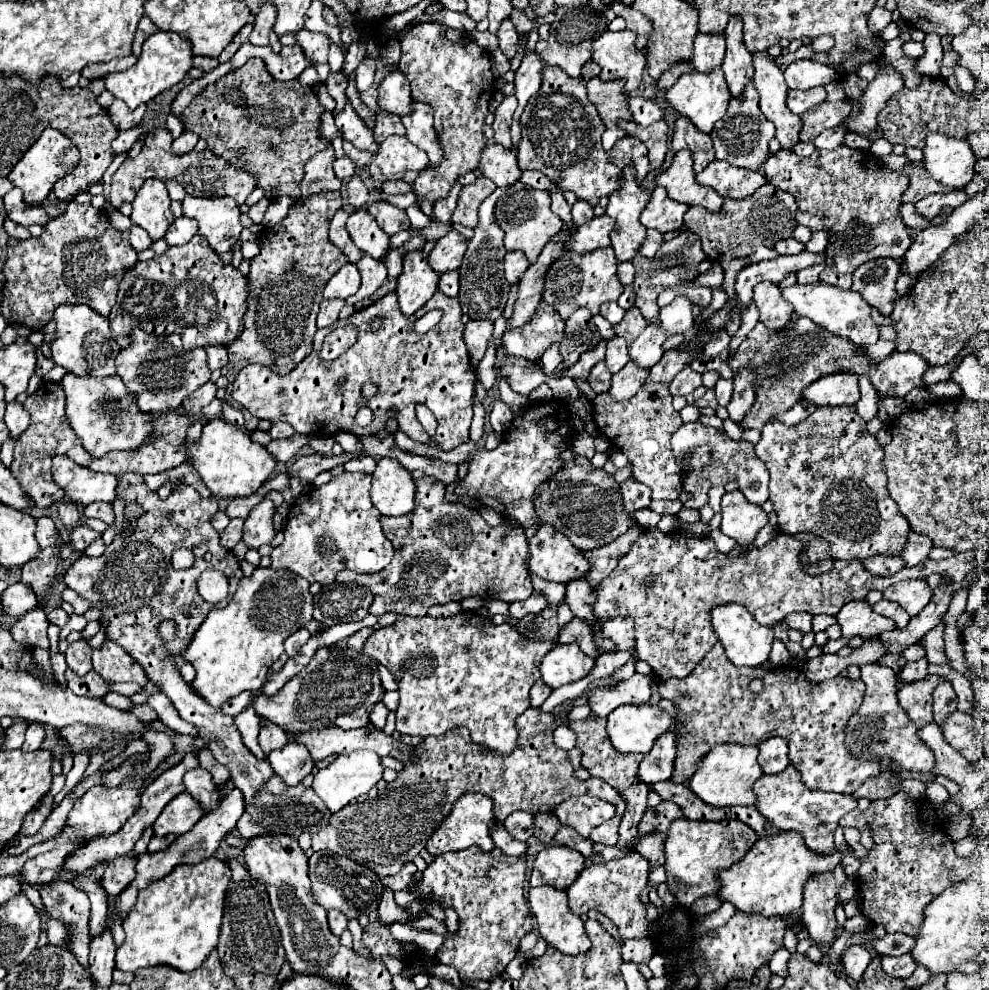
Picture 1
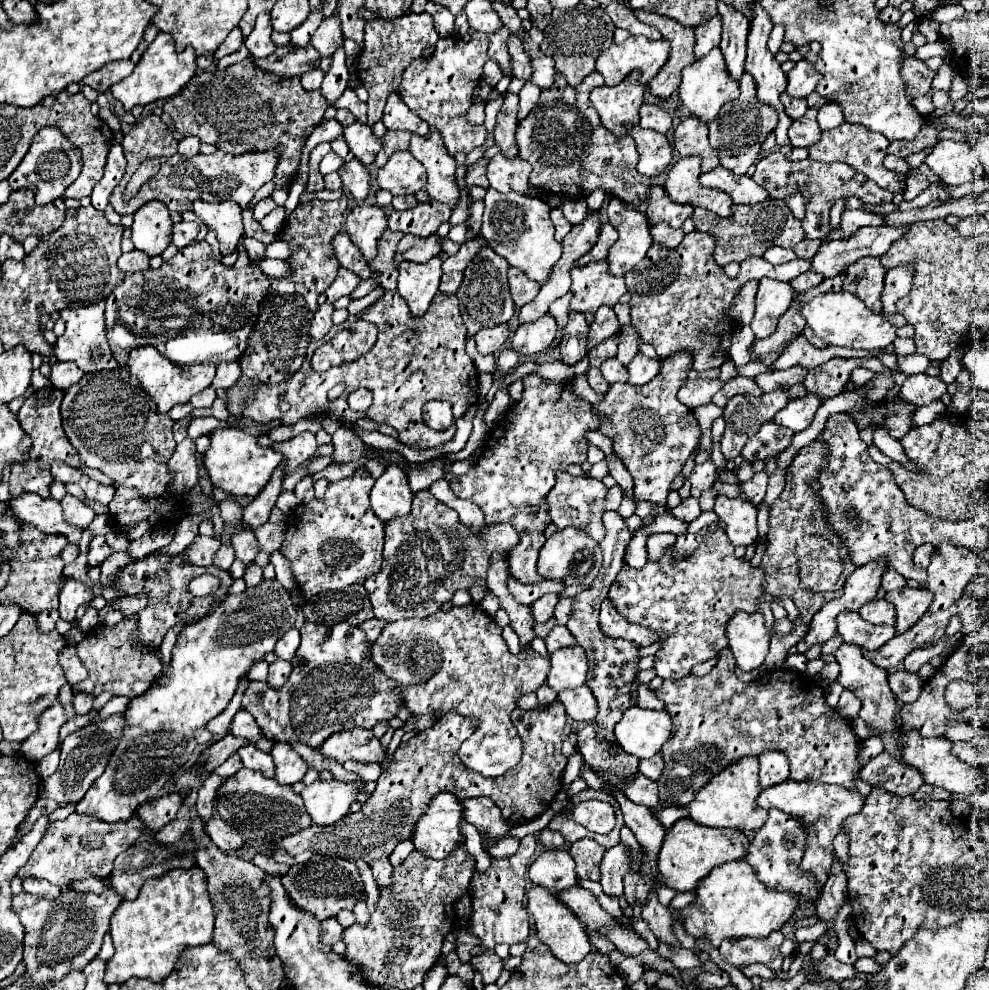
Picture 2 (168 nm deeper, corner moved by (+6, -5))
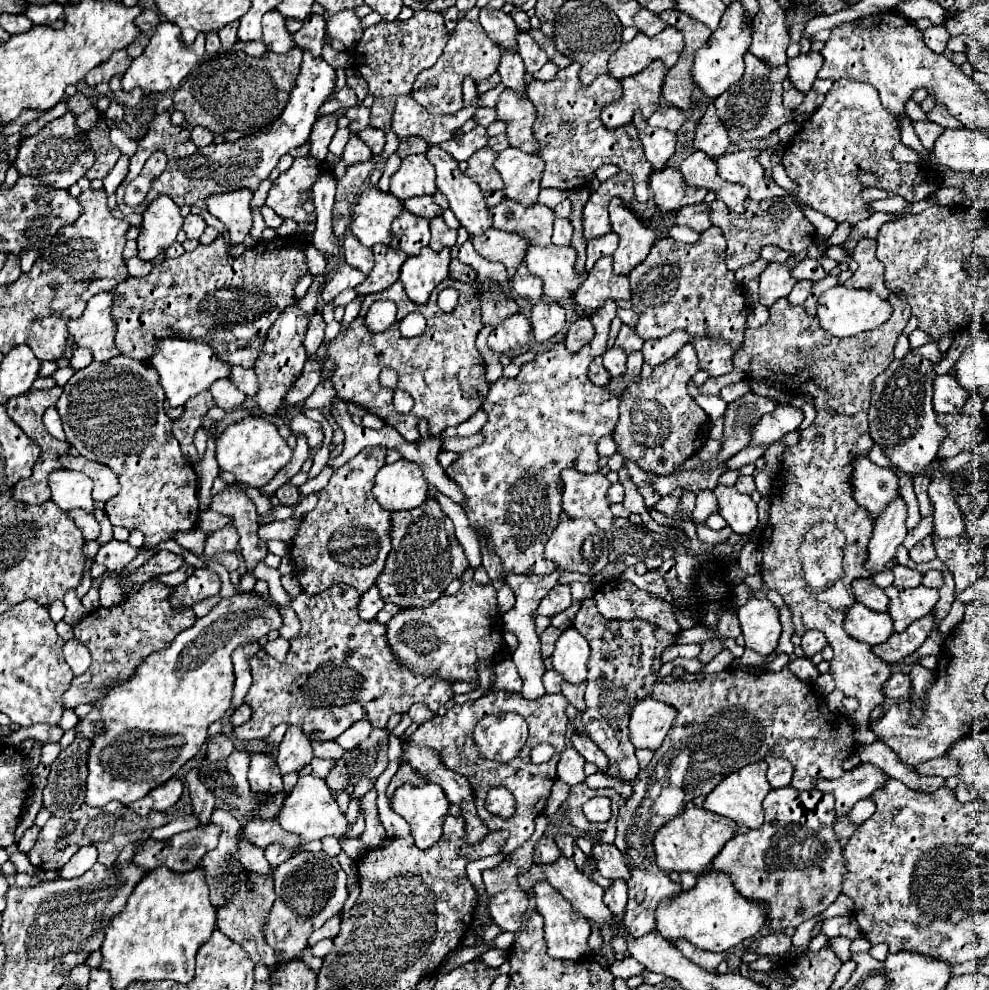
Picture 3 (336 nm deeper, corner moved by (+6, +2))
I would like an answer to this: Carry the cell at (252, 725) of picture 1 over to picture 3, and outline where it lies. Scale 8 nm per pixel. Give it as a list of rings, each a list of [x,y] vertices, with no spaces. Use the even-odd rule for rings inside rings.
[[[252,755],[250,761],[250,771],[248,771],[248,781],[254,793],[264,793],[264,795],[276,795],[284,791],[282,775],[276,769],[274,755]]]

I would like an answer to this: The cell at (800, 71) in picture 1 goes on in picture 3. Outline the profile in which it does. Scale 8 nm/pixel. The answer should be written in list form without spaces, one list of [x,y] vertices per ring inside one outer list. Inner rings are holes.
[[[808,51],[808,53],[800,53],[794,59],[788,59],[788,67],[790,67],[790,81],[796,89],[800,89],[802,93],[808,93],[812,89],[812,83],[816,81],[816,75],[822,67],[822,55],[816,51]]]

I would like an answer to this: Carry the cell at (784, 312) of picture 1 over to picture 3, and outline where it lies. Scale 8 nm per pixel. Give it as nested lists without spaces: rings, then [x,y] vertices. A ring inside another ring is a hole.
[[[770,263],[760,275],[760,303],[770,307],[780,297],[786,297],[798,281],[790,275],[790,269],[784,263]]]

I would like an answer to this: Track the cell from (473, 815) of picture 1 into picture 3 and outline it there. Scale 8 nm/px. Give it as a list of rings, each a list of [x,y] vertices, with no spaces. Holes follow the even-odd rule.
[[[402,785],[392,795],[392,811],[404,817],[420,849],[432,847],[442,833],[448,799],[440,785]]]

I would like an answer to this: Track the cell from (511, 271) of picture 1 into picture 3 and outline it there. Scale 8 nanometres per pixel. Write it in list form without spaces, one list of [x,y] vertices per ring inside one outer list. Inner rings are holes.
[[[522,263],[522,265],[518,267],[518,271],[516,271],[516,275],[512,277],[512,289],[514,289],[520,297],[536,301],[536,299],[542,297],[542,279],[536,277],[536,275],[532,275],[532,273],[528,271],[528,267]]]

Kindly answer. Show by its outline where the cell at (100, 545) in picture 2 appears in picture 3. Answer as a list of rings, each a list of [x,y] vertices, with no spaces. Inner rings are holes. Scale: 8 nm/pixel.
[[[112,539],[110,543],[100,547],[96,561],[106,565],[106,569],[110,569],[110,571],[122,571],[130,561],[136,559],[138,553],[140,553],[140,549],[132,547],[128,541],[120,543],[120,541]]]

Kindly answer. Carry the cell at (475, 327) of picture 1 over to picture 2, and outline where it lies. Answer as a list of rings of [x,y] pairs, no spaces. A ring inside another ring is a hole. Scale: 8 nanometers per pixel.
[[[500,324],[494,328],[482,328],[474,336],[474,340],[476,340],[476,350],[480,354],[494,354],[508,340],[508,324]]]

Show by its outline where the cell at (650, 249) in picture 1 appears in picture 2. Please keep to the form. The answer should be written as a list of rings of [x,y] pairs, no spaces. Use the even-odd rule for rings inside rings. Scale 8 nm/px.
[[[656,224],[656,226],[652,226],[650,234],[652,234],[654,244],[666,246],[666,248],[676,248],[682,242],[682,238],[684,238],[684,234],[682,234],[680,228],[674,230],[668,224]]]

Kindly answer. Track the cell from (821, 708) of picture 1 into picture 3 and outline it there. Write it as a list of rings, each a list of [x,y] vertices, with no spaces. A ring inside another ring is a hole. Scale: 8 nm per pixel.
[[[788,667],[782,671],[742,671],[742,669],[724,669],[716,675],[700,675],[696,681],[690,683],[664,683],[658,681],[654,685],[652,697],[672,705],[678,711],[678,717],[674,719],[664,743],[660,749],[654,751],[654,757],[648,767],[640,769],[636,779],[632,781],[632,795],[626,799],[626,803],[620,807],[618,813],[618,831],[614,845],[620,849],[624,863],[632,869],[632,877],[628,881],[628,905],[624,913],[624,927],[626,933],[634,939],[650,933],[654,929],[654,909],[656,905],[666,899],[674,897],[682,891],[678,883],[672,883],[668,873],[664,873],[656,865],[656,855],[652,849],[652,837],[660,825],[670,821],[672,817],[680,815],[684,811],[684,805],[700,795],[708,795],[722,779],[728,777],[728,773],[734,773],[754,761],[762,761],[766,755],[784,757],[794,767],[794,787],[796,789],[814,789],[816,781],[820,779],[838,779],[842,777],[842,761],[850,757],[854,747],[854,729],[848,723],[848,719],[842,713],[834,713],[826,707],[824,699],[816,695],[814,689],[804,685]]]

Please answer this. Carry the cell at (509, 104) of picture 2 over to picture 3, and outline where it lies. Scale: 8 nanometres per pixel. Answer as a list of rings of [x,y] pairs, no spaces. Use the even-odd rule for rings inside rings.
[[[504,89],[496,103],[496,113],[500,121],[508,123],[508,141],[512,147],[518,147],[526,153],[540,151],[540,143],[532,133],[532,125],[536,121],[536,107],[526,97]]]

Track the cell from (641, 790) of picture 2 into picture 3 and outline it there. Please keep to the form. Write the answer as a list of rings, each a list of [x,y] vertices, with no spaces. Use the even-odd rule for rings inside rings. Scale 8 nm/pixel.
[[[574,733],[574,735],[572,735],[572,745],[574,745],[574,749],[576,749],[586,761],[596,763],[596,767],[604,773],[604,765],[608,765],[608,759],[606,759],[604,753],[600,753],[600,749],[590,741],[590,737],[580,735],[580,733]]]

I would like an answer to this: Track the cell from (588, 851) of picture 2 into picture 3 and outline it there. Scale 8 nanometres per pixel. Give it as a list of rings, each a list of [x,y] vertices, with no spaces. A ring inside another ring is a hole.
[[[594,845],[592,847],[592,857],[596,857],[598,861],[598,871],[600,875],[604,875],[606,879],[630,879],[630,869],[624,865],[622,861],[622,853],[614,847],[614,845]]]

